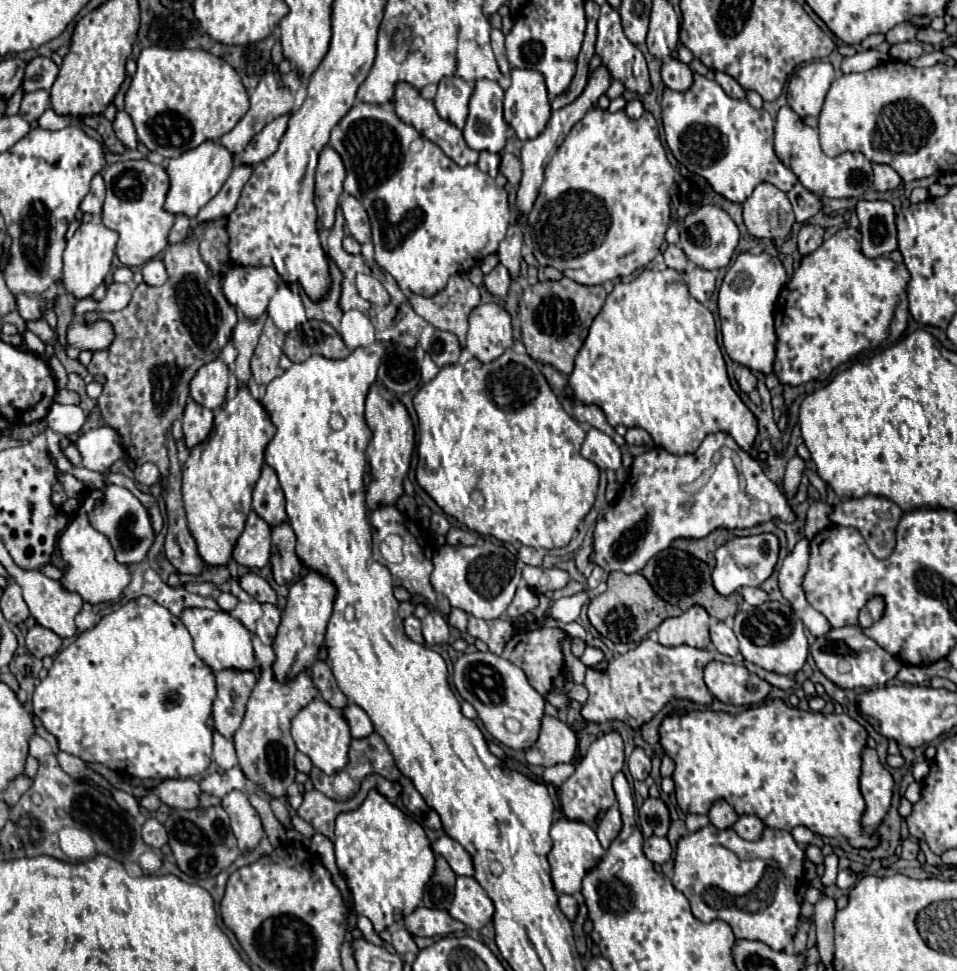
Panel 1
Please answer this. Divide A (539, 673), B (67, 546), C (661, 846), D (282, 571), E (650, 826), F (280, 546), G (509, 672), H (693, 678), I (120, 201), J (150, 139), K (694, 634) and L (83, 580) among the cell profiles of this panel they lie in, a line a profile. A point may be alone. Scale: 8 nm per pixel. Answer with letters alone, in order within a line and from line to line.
A
B L
C
D F
E
G
H
I
J
K

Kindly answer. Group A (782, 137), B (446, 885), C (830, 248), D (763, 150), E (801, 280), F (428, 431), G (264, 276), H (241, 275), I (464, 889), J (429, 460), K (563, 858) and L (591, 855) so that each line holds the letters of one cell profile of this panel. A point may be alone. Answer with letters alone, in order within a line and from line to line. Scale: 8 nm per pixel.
A
B
C E
D
F J
G H
I
K L

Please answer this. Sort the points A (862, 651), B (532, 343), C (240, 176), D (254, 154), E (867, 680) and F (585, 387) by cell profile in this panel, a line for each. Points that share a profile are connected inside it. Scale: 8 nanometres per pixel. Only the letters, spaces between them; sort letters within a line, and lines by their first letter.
A E
B
C
D
F

